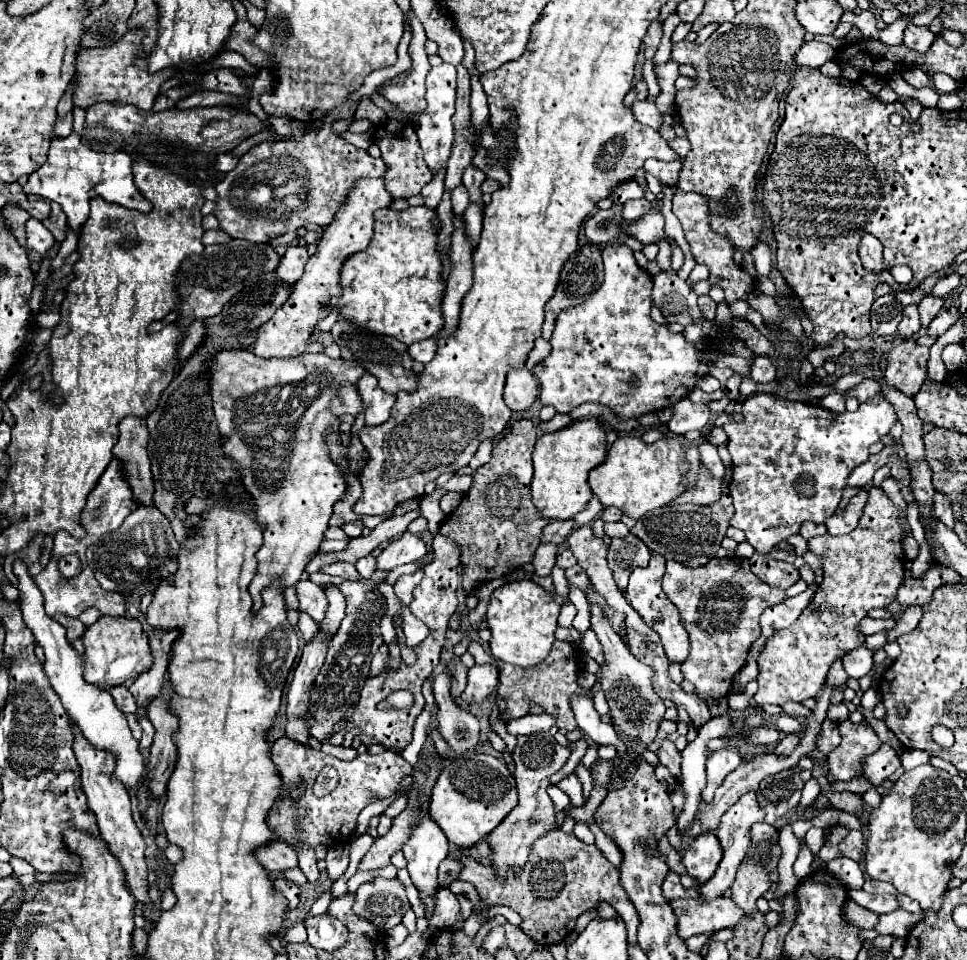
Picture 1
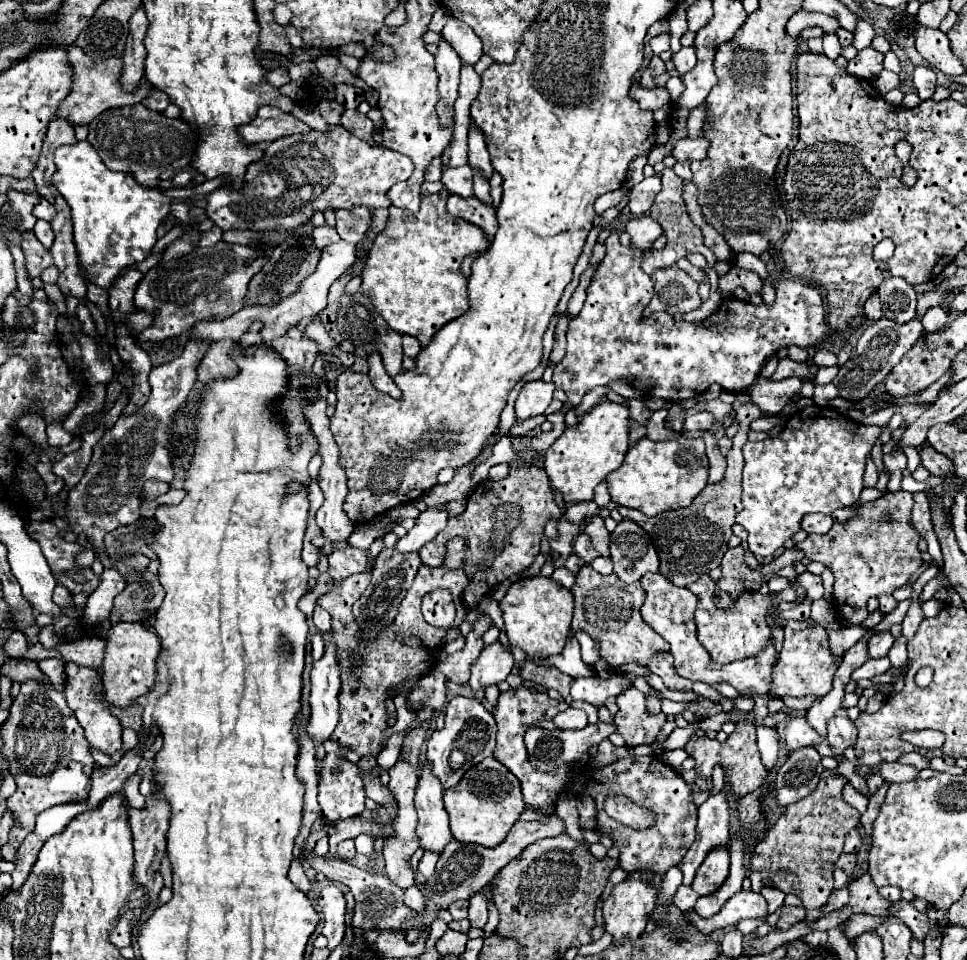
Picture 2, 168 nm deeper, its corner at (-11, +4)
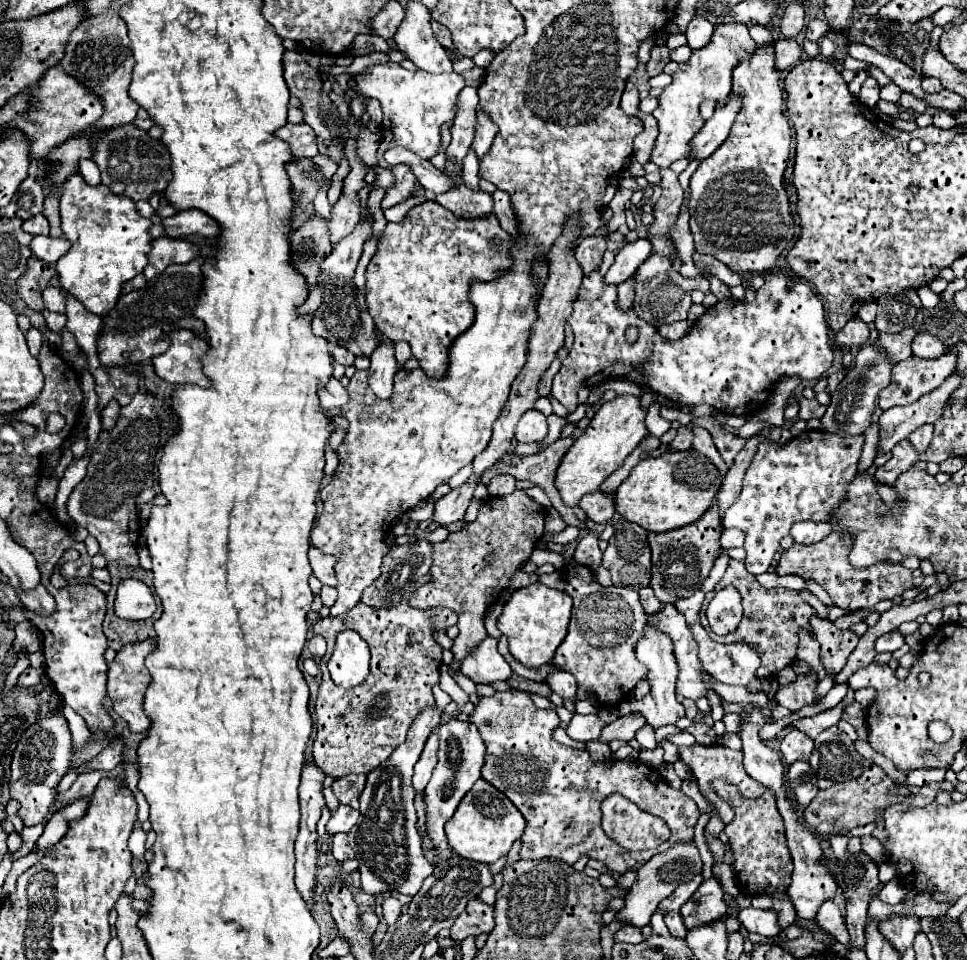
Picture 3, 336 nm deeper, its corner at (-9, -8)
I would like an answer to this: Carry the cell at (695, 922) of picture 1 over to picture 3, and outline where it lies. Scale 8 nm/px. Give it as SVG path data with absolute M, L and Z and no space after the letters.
M754 907L740 909L738 921L750 933L758 933L758 935L764 935L764 937L774 937L774 935L780 933L774 909L768 909L768 911L760 911L760 909L754 909Z

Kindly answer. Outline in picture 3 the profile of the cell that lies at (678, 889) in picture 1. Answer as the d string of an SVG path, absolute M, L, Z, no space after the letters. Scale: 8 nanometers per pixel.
M670 911L670 913L666 913L666 925L668 925L668 929L670 929L670 933L674 935L674 937L684 937L686 935L686 925L684 925L684 921L682 921L682 915L680 915L680 911Z

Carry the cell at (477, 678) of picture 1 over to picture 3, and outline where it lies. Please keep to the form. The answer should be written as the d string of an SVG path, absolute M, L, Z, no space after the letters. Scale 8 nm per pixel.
M486 637L472 655L462 661L462 675L470 677L476 685L490 685L496 681L508 681L512 677L510 665L498 653L496 639Z

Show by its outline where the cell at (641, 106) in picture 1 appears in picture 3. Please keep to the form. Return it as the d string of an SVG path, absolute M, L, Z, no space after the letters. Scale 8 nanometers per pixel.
M628 81L626 83L626 89L624 89L624 95L622 95L622 111L626 113L626 115L638 115L640 113L640 109L638 109L638 105L640 105L640 97L638 97L638 89Z

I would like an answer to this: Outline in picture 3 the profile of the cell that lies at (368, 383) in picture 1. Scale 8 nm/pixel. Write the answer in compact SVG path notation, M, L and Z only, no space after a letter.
M382 339L382 345L370 355L368 381L370 389L378 399L388 399L392 395L392 379L398 373L398 363L394 357L394 347L388 339Z

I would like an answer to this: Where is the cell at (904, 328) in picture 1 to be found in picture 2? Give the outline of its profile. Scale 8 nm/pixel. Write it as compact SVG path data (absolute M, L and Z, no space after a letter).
M886 317L868 323L868 327L864 329L864 333L860 335L858 343L856 343L856 351L854 355L840 367L834 385L838 387L838 393L842 399L846 401L862 401L868 397L868 393L880 385L884 381L884 377L892 371L892 367L896 367L900 363L900 359L912 349L912 345L916 343L918 337L922 337L922 323L920 319L912 319L904 325L898 325Z

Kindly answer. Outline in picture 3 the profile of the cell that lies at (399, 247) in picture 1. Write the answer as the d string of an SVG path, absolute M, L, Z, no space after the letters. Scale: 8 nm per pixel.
M436 201L412 207L400 223L388 223L384 235L378 239L378 251L366 269L366 303L378 331L392 343L406 341L420 367L430 377L442 377L448 365L448 347L474 321L474 305L468 299L470 281L494 279L498 269L508 269L510 241L510 233L500 227L494 213L482 219L458 219Z

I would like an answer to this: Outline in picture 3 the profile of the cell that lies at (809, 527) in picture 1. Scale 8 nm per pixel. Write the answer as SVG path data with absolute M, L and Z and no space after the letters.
M828 521L828 523L794 523L792 525L792 539L796 543L802 543L802 545L814 545L818 541L822 541L826 535L830 535L834 529L834 525Z

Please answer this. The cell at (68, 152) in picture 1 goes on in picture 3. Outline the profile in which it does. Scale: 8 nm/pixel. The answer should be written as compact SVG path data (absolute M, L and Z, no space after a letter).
M80 173L70 175L68 181L64 183L60 215L62 215L64 237L72 243L70 251L56 261L56 271L60 273L60 283L68 293L72 293L76 299L80 299L86 305L86 309L90 309L96 315L106 315L116 305L122 283L136 277L138 273L142 273L144 267L148 265L148 253L152 249L152 235L150 235L152 221L142 217L136 211L136 205L130 197L116 195L110 189L106 189L106 185L92 187L84 181L84 177Z

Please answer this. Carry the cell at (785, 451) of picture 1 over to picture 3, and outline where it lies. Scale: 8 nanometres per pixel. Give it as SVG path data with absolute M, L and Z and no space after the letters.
M802 431L782 447L760 445L746 475L736 503L724 513L724 527L738 527L746 533L746 569L752 575L764 573L780 549L780 539L790 533L796 521L830 521L846 499L848 485L858 473L864 435L840 437L826 431Z

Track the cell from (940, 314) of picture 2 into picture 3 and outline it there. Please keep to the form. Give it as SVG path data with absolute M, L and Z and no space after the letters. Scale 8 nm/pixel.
M918 333L912 343L912 355L916 357L940 357L946 351L942 341L932 333Z

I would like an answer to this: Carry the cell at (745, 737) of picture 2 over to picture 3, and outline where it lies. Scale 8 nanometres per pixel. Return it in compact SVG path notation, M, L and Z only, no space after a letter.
M692 745L692 747L680 747L678 751L680 751L680 759L692 769L692 775L696 777L700 793L704 797L708 797L716 805L716 809L718 809L718 813L720 813L720 817L722 817L724 823L730 823L734 819L734 807L730 803L726 803L724 799L720 799L718 793L712 789L712 781L714 779L724 779L726 783L736 785L738 791L742 793L742 797L746 797L746 799L756 799L756 797L760 797L766 791L766 787L762 787L762 783L758 783L758 781L752 779L744 770L742 751L732 751L732 749L726 749L722 745L710 745L710 747Z

